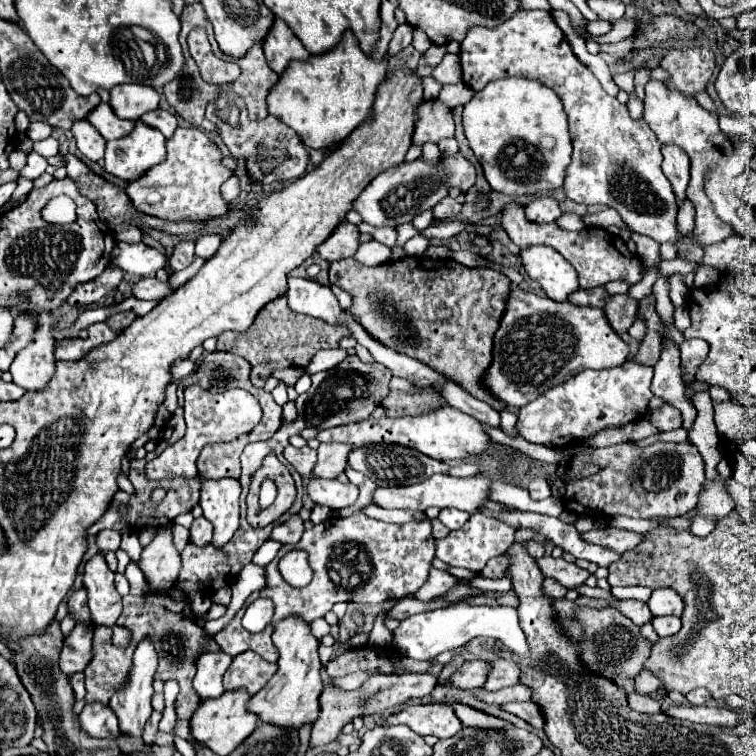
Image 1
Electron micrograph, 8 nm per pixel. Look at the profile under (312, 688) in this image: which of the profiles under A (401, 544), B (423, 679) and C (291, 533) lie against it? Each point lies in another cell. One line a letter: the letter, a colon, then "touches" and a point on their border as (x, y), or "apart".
A: touches (296, 618)
B: touches (319, 703)
C: apart

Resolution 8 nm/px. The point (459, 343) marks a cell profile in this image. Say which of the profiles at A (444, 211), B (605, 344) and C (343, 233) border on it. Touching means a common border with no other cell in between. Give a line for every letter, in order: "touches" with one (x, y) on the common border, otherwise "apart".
A: apart
B: touches (491, 356)
C: touches (340, 259)

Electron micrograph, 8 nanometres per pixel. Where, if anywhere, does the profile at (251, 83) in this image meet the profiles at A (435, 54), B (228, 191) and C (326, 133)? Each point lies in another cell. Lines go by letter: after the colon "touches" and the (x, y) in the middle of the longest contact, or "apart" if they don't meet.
A: apart
B: apart
C: touches (269, 95)

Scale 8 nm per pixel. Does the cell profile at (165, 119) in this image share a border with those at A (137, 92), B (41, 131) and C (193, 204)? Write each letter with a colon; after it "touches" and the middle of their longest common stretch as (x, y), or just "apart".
A: touches (148, 112)
B: apart
C: touches (173, 134)

